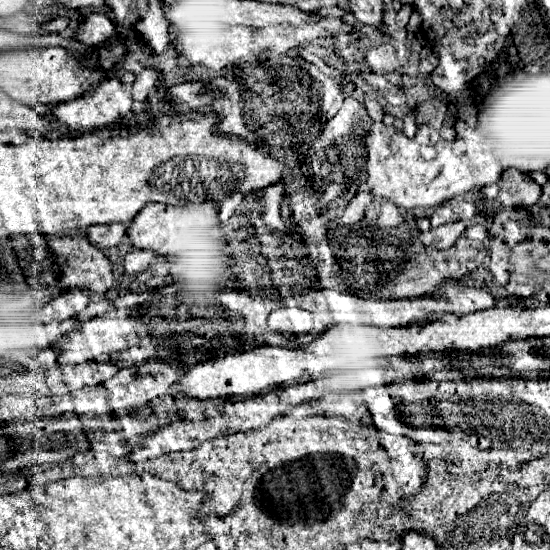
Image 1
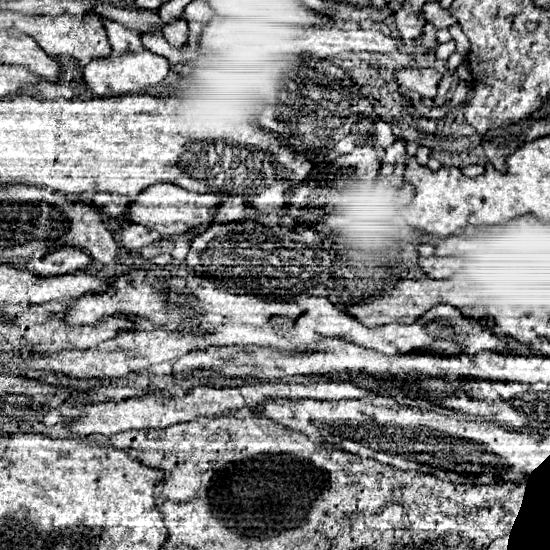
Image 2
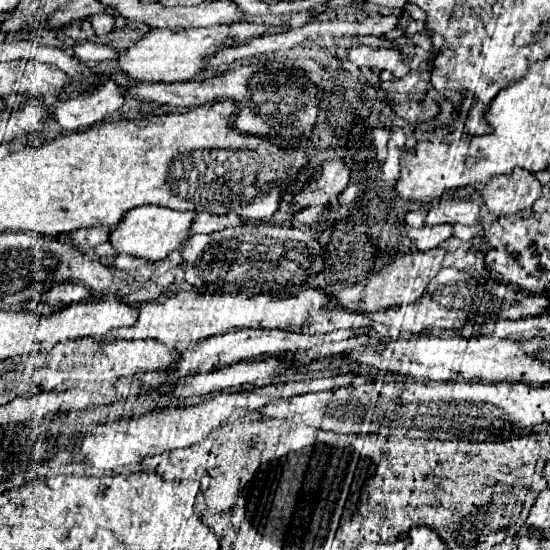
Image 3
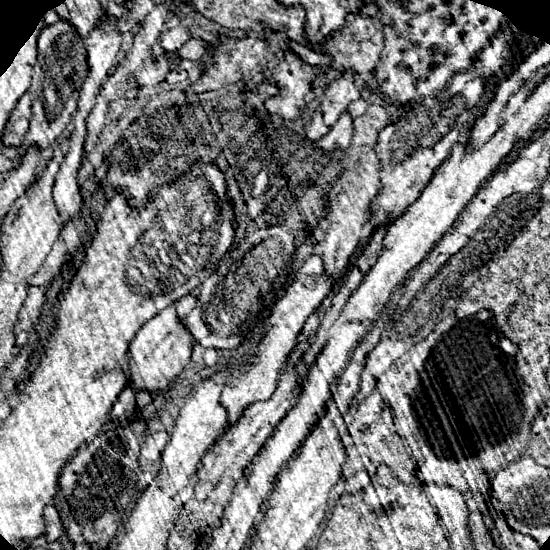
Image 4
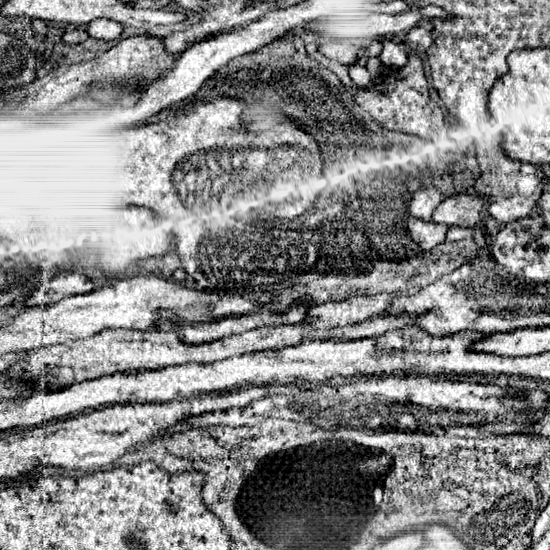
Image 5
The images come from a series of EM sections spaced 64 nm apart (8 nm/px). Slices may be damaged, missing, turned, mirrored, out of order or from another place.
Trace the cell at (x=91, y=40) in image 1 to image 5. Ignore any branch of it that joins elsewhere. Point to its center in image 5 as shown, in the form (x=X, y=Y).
(x=101, y=29)

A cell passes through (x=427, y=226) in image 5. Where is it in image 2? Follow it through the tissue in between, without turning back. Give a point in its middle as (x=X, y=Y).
(x=438, y=268)

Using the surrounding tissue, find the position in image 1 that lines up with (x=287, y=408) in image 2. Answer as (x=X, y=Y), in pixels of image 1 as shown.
(x=312, y=403)

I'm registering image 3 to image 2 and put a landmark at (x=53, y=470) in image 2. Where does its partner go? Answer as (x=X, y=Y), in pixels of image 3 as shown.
(x=93, y=508)

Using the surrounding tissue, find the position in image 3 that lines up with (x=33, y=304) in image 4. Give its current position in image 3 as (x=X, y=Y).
(x=100, y=106)

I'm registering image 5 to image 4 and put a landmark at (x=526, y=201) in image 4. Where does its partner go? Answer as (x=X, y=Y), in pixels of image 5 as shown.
(x=498, y=421)

